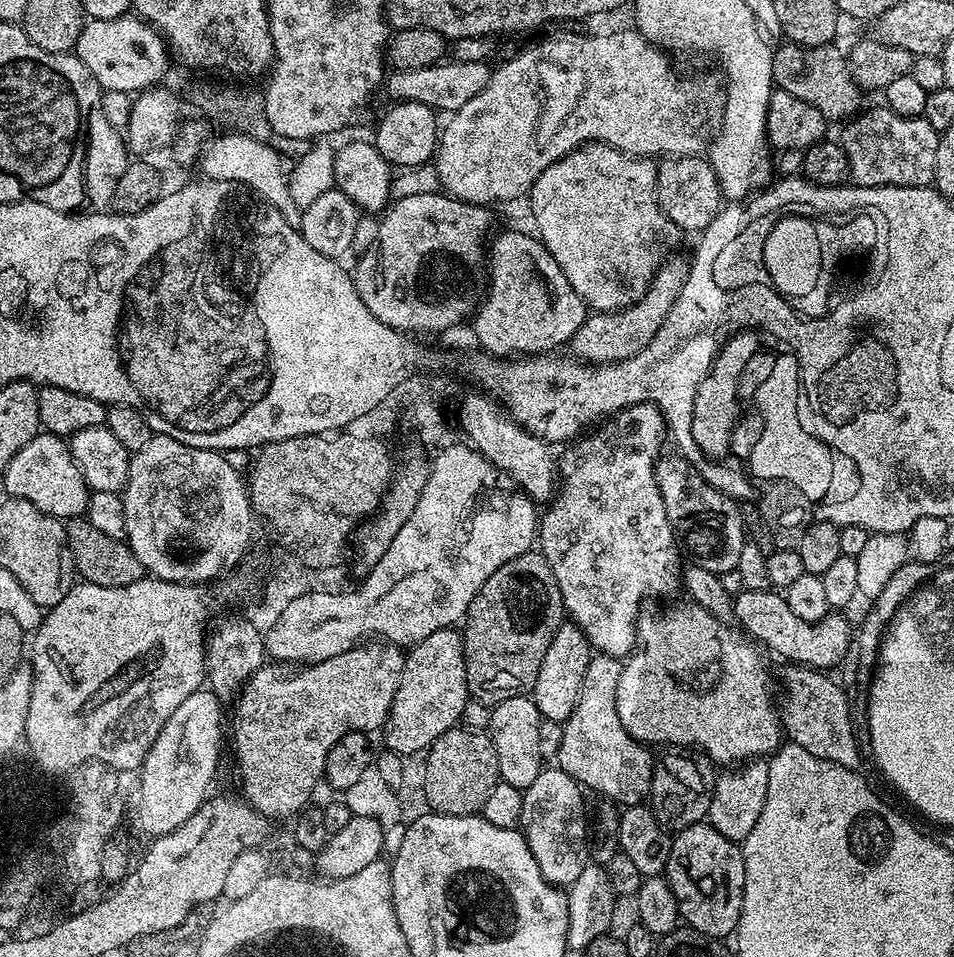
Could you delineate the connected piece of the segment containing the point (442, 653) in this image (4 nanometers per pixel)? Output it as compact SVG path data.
M455 627L436 630L428 638L423 638L407 649L401 681L398 682L397 692L394 694L382 734L386 740L385 747L406 758L411 757L410 754L423 753L442 733L461 723L468 699L470 697L466 682L464 637Z

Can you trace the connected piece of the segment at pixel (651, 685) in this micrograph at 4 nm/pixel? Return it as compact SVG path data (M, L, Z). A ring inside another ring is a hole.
M685 603L670 609L669 612L645 611L641 615L636 625L637 645L632 655L623 661L622 678L618 678L618 718L622 718L622 726L626 726L626 730L636 740L648 746L653 746L652 744L691 746L693 749L703 752L716 766L736 766L741 762L771 756L782 743L781 713L778 711L777 701L772 701L772 676L768 673L763 658L760 657L761 649L755 643L745 639L735 627L719 621L714 614L708 613L696 603Z

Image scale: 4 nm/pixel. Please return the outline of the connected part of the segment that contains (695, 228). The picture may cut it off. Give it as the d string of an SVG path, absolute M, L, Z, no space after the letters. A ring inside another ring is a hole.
M703 155L674 156L659 161L656 169L656 200L660 209L681 233L699 234L714 222L722 207L720 183L712 164Z

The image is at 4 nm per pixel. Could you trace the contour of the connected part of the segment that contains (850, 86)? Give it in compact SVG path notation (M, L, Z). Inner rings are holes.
M786 42L773 51L773 85L788 94L814 106L830 122L853 117L861 107L861 89L852 77L847 55L835 43L816 47L802 47Z

